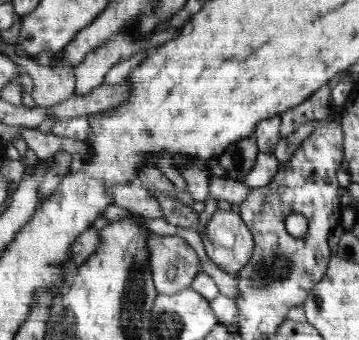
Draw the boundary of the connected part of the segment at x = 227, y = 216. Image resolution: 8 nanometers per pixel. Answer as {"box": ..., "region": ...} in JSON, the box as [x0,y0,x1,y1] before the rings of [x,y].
{"box":[200,208,254,274],"region":[[[217,208],[205,227],[205,234],[200,236],[208,257],[220,269],[229,274],[238,271],[247,263],[251,255],[251,248],[254,245],[254,240],[245,221],[241,218],[240,214],[232,210],[227,211]]]}

